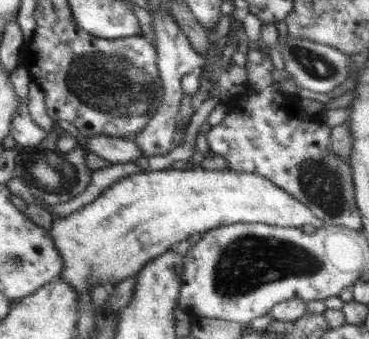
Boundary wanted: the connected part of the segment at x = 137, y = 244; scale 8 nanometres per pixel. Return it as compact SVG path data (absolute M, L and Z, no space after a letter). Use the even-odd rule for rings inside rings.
M174 168L151 172L134 171L106 188L83 209L54 220L48 229L64 260L62 278L74 287L78 295L102 285L114 287L123 279L137 274L151 259L170 251L174 243L190 235L205 232L229 223L267 223L273 226L299 227L313 225L316 229L325 223L318 219L299 199L255 173L230 169L207 170Z

